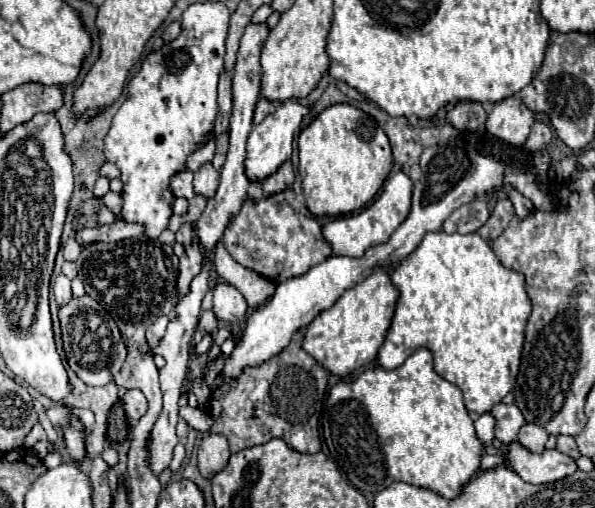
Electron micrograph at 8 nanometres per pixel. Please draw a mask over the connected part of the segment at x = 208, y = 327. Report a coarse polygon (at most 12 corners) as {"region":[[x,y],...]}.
{"region":[[201,311],[193,341],[199,343],[205,333],[217,333],[213,311]]}

